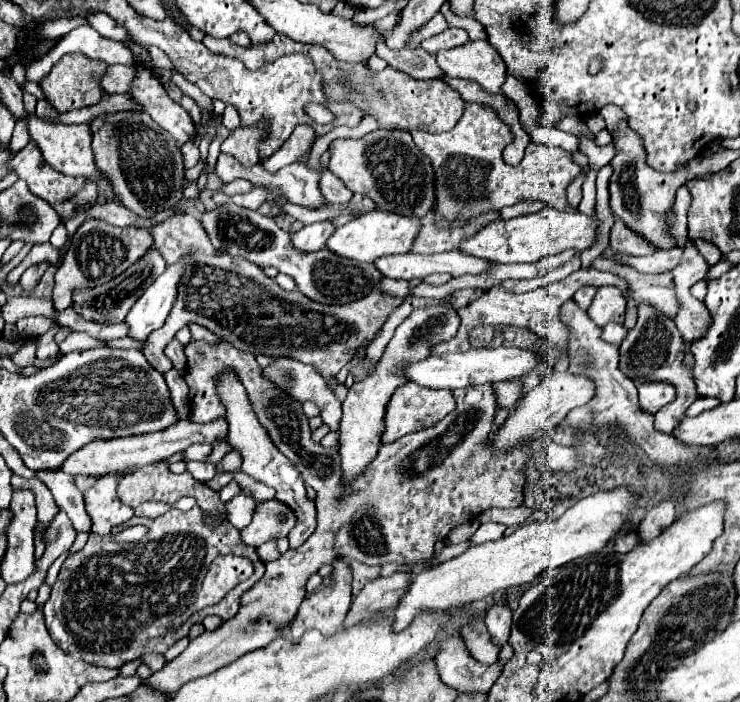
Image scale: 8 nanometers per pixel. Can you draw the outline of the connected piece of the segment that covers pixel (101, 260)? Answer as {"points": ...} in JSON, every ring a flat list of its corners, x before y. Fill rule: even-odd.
{"points":[[87,218,81,228,75,232,71,246,63,258,61,268,55,274,55,288,53,288,53,308,55,312,63,312,69,308,71,292,75,288,91,288,99,286,103,282,109,282,111,278,125,272,139,256,145,256,153,246,153,236,149,230,139,228,117,228,109,226,103,220]]}

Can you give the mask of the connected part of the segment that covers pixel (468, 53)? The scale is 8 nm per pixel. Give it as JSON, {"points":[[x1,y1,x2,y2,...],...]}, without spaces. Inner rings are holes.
{"points":[[471,40,461,48,443,50,437,56,439,68,449,78,477,82,489,94,501,94,507,66,501,54,487,40]]}

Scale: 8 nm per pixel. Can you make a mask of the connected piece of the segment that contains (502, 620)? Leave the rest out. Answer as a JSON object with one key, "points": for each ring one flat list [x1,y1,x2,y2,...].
{"points":[[495,602,489,606,487,612,487,628,491,632,491,638,503,646,503,642,509,640,509,628,511,628,511,610,505,602]]}

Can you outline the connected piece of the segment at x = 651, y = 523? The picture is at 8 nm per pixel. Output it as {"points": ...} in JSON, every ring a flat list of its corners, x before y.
{"points":[[663,500,660,504,653,506,643,520,639,524,639,536,641,536,641,542,649,542,653,540,655,536,661,534,663,528,667,528,669,524,675,522,675,506,671,500]]}

